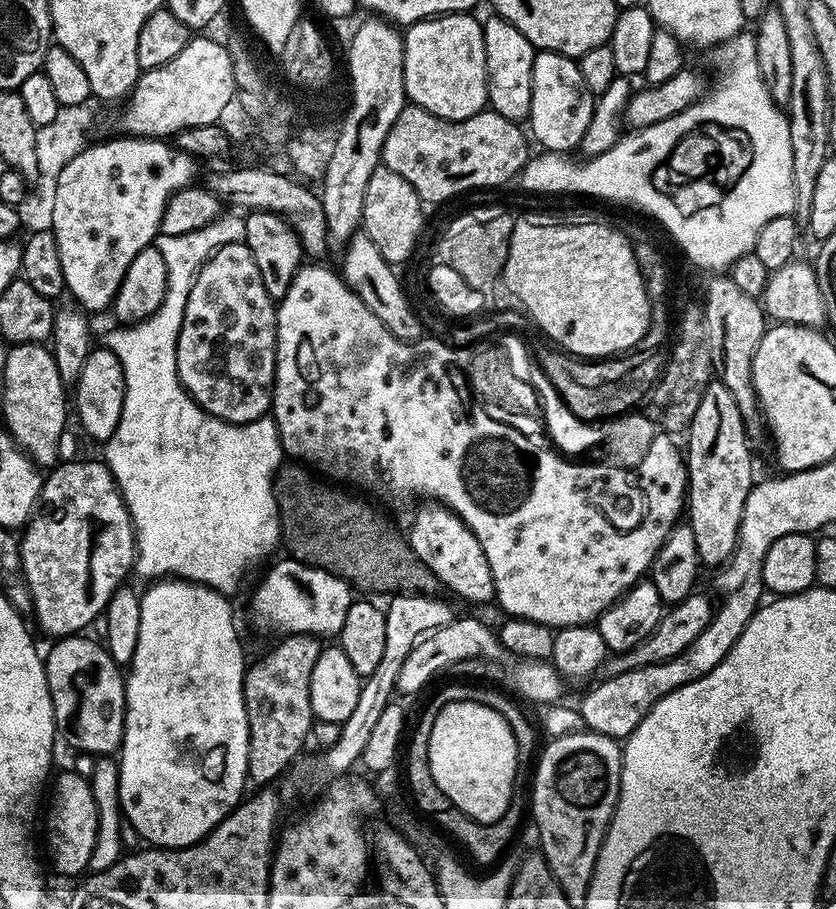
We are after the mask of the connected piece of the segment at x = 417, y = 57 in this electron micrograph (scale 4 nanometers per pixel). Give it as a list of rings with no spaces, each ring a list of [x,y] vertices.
[[[449,12],[446,16],[434,16],[431,20],[419,20],[417,24],[411,25],[403,33],[403,39],[404,39],[404,52],[405,52],[405,94],[407,96],[407,99],[411,101],[413,105],[417,108],[425,108],[426,111],[428,111],[430,114],[434,114],[438,118],[442,118],[443,120],[465,120],[466,118],[470,118],[474,114],[478,114],[479,112],[485,111],[486,105],[488,104],[488,75],[486,74],[486,42],[484,41],[484,25],[481,23],[481,21],[478,19],[475,20],[475,15],[466,13],[466,12]]]

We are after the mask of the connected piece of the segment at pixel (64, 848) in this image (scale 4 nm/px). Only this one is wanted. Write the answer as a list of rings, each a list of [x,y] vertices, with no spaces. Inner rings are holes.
[[[67,770],[51,785],[52,801],[48,804],[48,848],[52,851],[52,864],[64,876],[79,877],[80,871],[89,867],[91,851],[94,850],[96,812],[94,794],[89,779],[80,777],[73,770]]]

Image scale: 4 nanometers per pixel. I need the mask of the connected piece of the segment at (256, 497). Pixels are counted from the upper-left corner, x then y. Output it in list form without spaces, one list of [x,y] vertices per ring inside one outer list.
[[[221,214],[214,222],[202,226],[202,230],[190,230],[190,234],[178,234],[177,236],[157,235],[154,246],[162,254],[166,262],[168,271],[168,289],[164,295],[162,306],[154,314],[150,314],[145,320],[140,320],[136,324],[127,326],[116,326],[116,329],[109,334],[105,340],[102,340],[103,347],[109,348],[122,362],[124,371],[124,405],[122,406],[122,418],[118,422],[118,430],[103,445],[104,456],[108,469],[116,479],[116,484],[120,488],[120,497],[124,499],[124,504],[128,507],[128,513],[132,519],[132,529],[136,531],[136,562],[134,565],[135,575],[152,576],[151,578],[175,578],[177,580],[192,580],[195,584],[206,584],[216,592],[227,593],[228,583],[236,580],[251,564],[259,562],[263,556],[268,556],[272,552],[275,544],[281,543],[280,535],[280,510],[276,506],[276,495],[272,489],[276,469],[282,464],[282,449],[280,446],[280,435],[276,429],[276,422],[271,415],[258,418],[254,422],[245,424],[231,424],[225,420],[219,420],[210,415],[206,410],[202,410],[192,401],[185,390],[184,385],[180,383],[180,375],[176,372],[176,343],[178,334],[182,326],[182,314],[186,314],[186,298],[190,294],[190,286],[196,281],[196,273],[200,271],[201,266],[214,255],[214,253],[227,244],[238,244],[244,239],[244,216],[232,214],[228,216]]]

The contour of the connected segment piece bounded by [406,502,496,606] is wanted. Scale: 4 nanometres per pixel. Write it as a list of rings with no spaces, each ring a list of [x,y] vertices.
[[[435,502],[425,503],[425,508],[416,512],[412,529],[407,529],[408,544],[418,558],[432,571],[441,585],[456,596],[469,600],[472,606],[489,603],[496,595],[490,562],[478,542],[478,538],[449,508]]]

